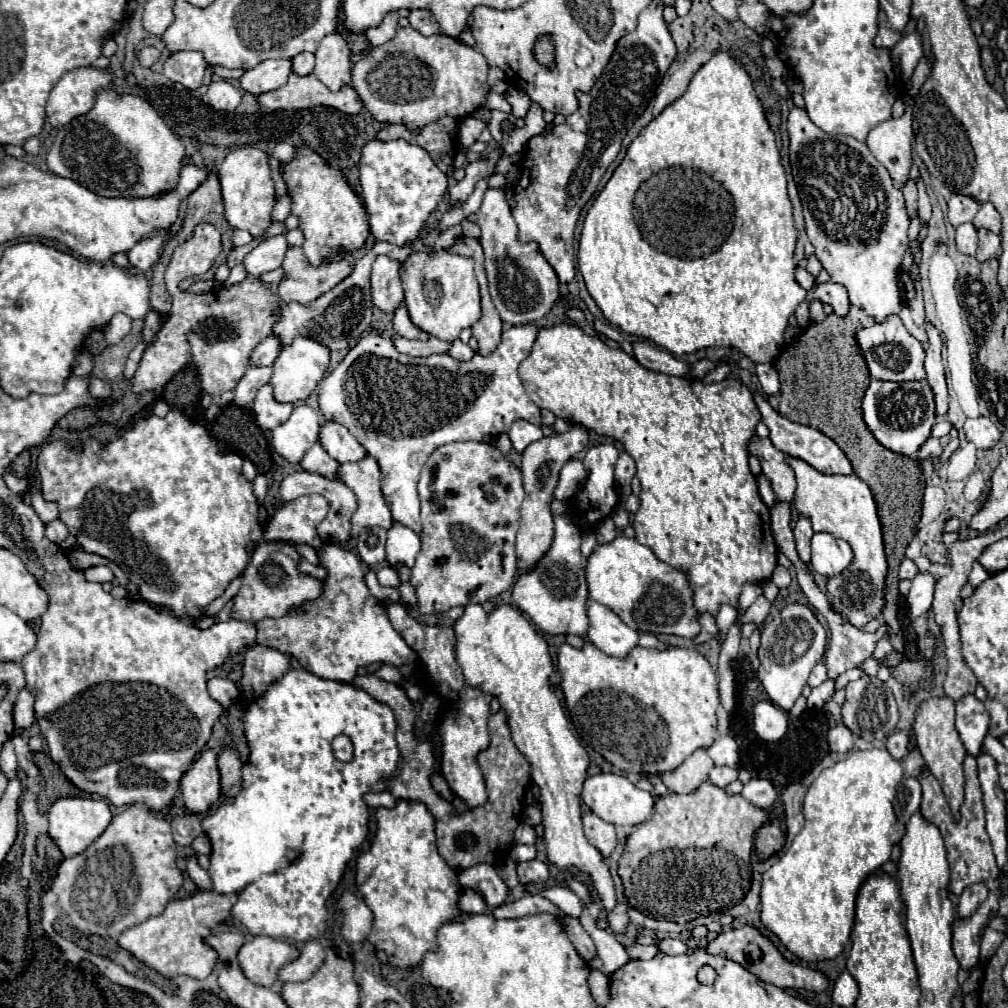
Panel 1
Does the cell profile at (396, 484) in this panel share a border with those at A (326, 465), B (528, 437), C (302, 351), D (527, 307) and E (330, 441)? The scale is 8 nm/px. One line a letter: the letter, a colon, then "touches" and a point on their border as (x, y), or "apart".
A: apart
B: touches (524, 420)
C: touches (320, 381)
D: touches (519, 324)
E: touches (350, 432)

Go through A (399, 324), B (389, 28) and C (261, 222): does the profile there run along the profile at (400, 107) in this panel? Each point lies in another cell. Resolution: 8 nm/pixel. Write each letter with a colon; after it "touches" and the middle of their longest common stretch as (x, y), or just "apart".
A: apart
B: touches (387, 40)
C: apart

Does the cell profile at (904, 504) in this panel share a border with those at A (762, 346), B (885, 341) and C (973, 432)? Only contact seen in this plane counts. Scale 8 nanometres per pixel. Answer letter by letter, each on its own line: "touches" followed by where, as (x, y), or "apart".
A: touches (780, 354)
B: touches (860, 347)
C: apart

